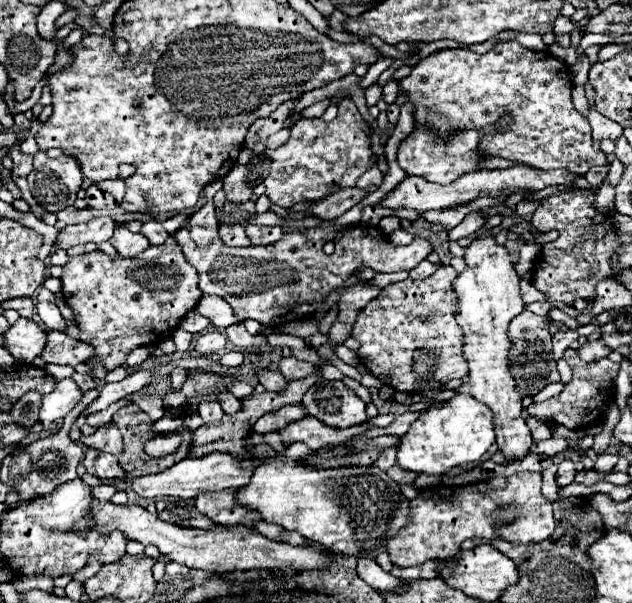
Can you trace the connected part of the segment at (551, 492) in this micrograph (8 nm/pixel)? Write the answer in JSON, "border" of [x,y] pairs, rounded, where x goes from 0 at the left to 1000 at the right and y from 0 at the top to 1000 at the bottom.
{"border":[[[872,771],[869,778],[859,781],[859,811],[856,814],[859,814],[859,824],[869,831],[884,828],[884,808],[878,804],[878,781],[881,781],[878,771]]]}

